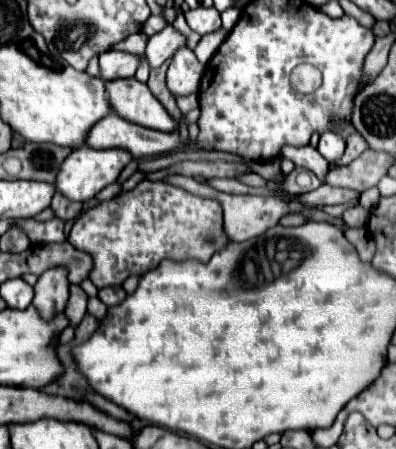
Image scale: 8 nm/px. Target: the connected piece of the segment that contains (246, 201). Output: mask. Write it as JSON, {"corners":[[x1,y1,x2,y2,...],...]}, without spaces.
{"corners":[[176,175,176,177,168,177,166,181,170,181,172,185,178,185,178,187,184,187,186,191,194,191,196,195,206,195,210,199,216,199,220,201,222,209,224,209,224,229,226,229,226,235,232,239,232,241,248,241,256,235,262,235,266,229,278,225,278,221,284,217,284,215,290,215,290,213,296,213,296,211,306,211,306,209,322,209,326,214,340,218,342,211,346,207,353,207,358,204,359,199,355,199,346,204,336,205,336,207,304,207,302,203,298,201,282,201,278,197,256,197,256,195,230,195,230,193,222,193,222,191,216,191,214,187,210,185,200,185,196,183,192,177,182,177,182,175]]}

